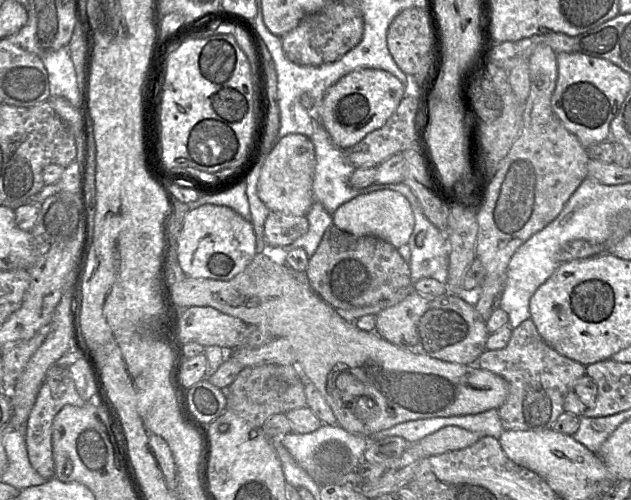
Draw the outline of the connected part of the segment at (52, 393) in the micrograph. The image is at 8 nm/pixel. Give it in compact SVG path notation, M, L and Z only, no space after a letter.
M72 350L48 369L26 424L25 442L29 461L39 475L47 481L55 477L52 450L52 425L55 416L65 405L83 406L87 403L77 392L75 383L70 375L69 366L77 359L78 356Z

